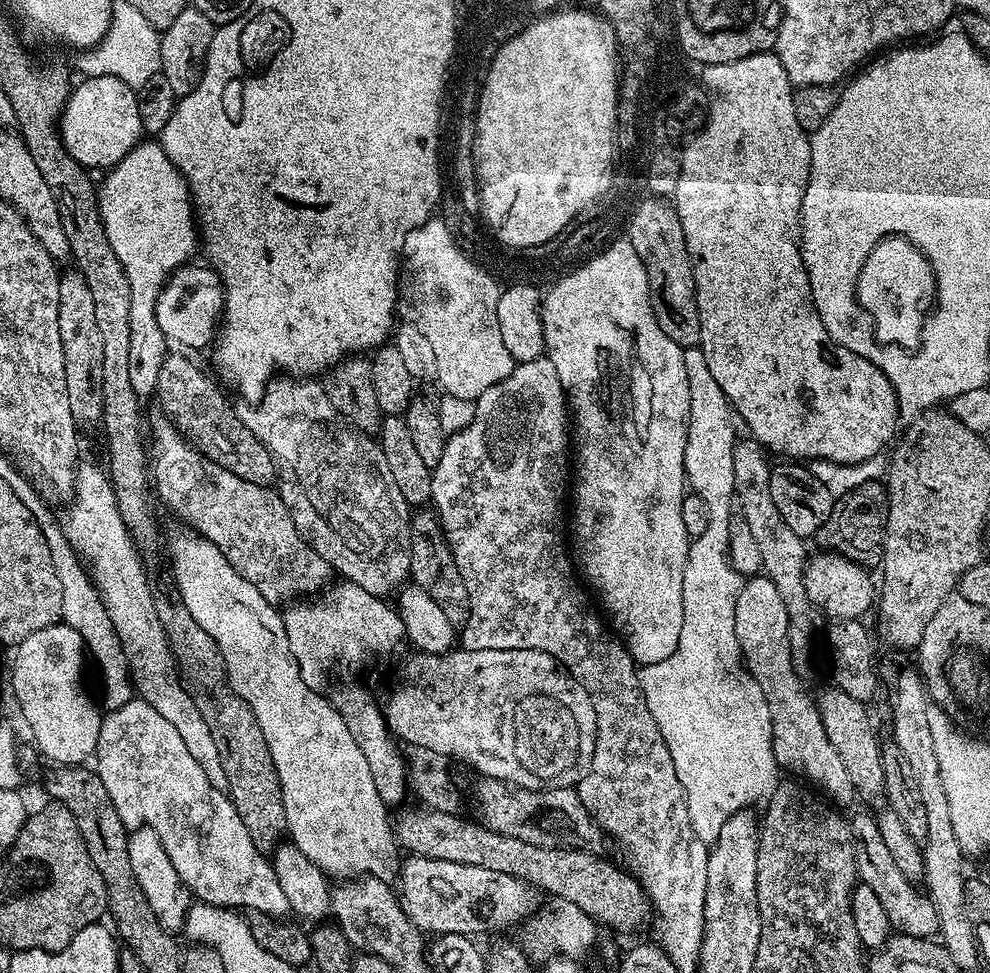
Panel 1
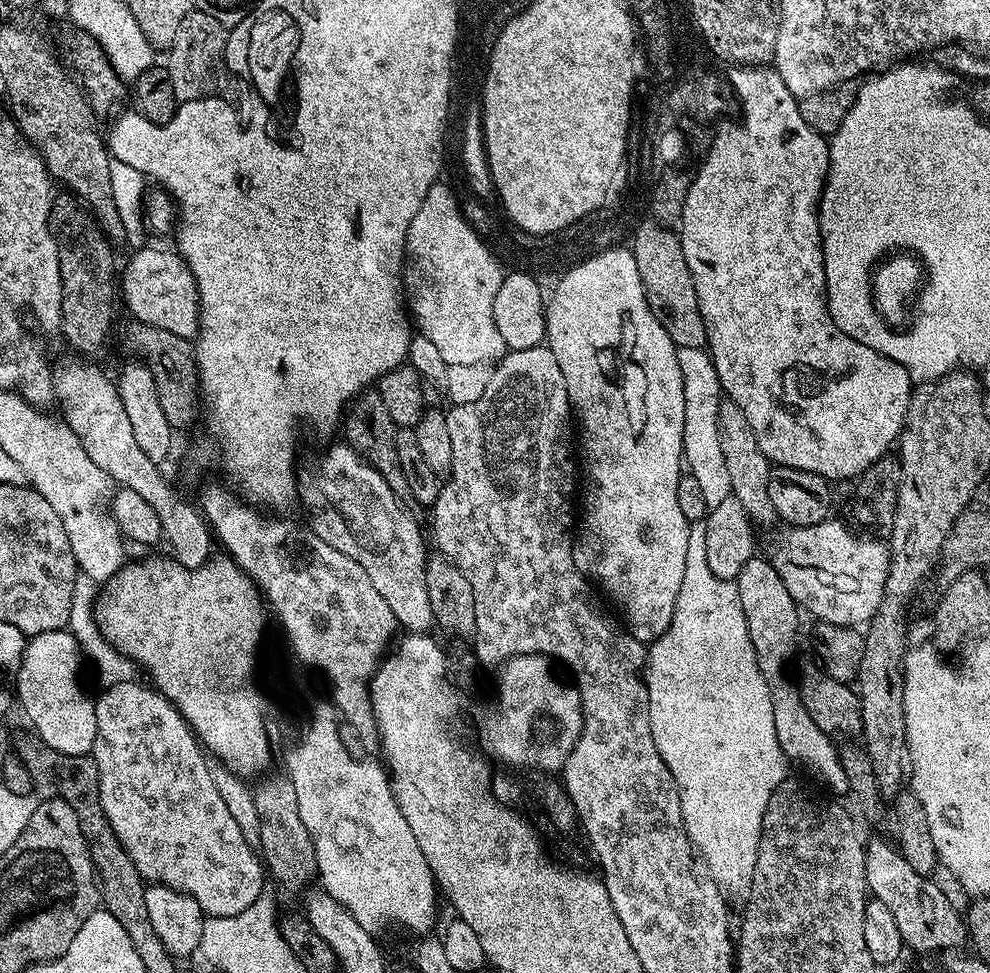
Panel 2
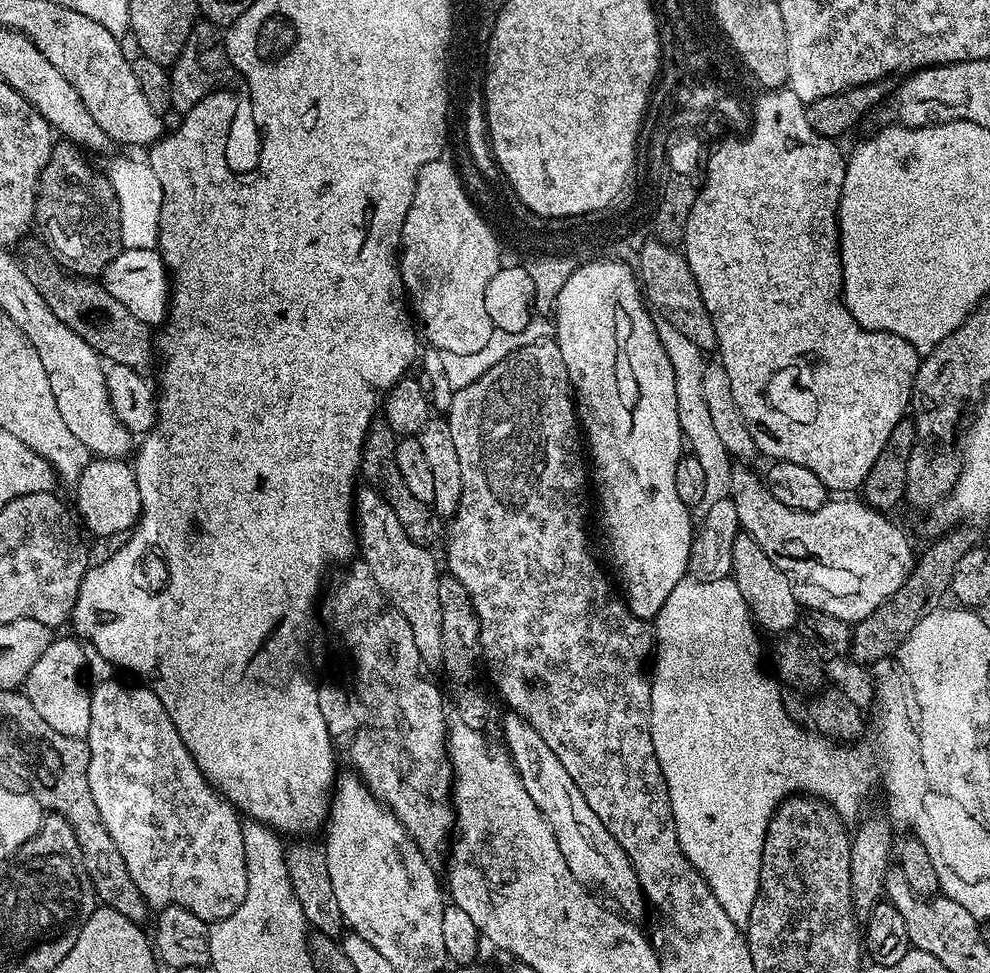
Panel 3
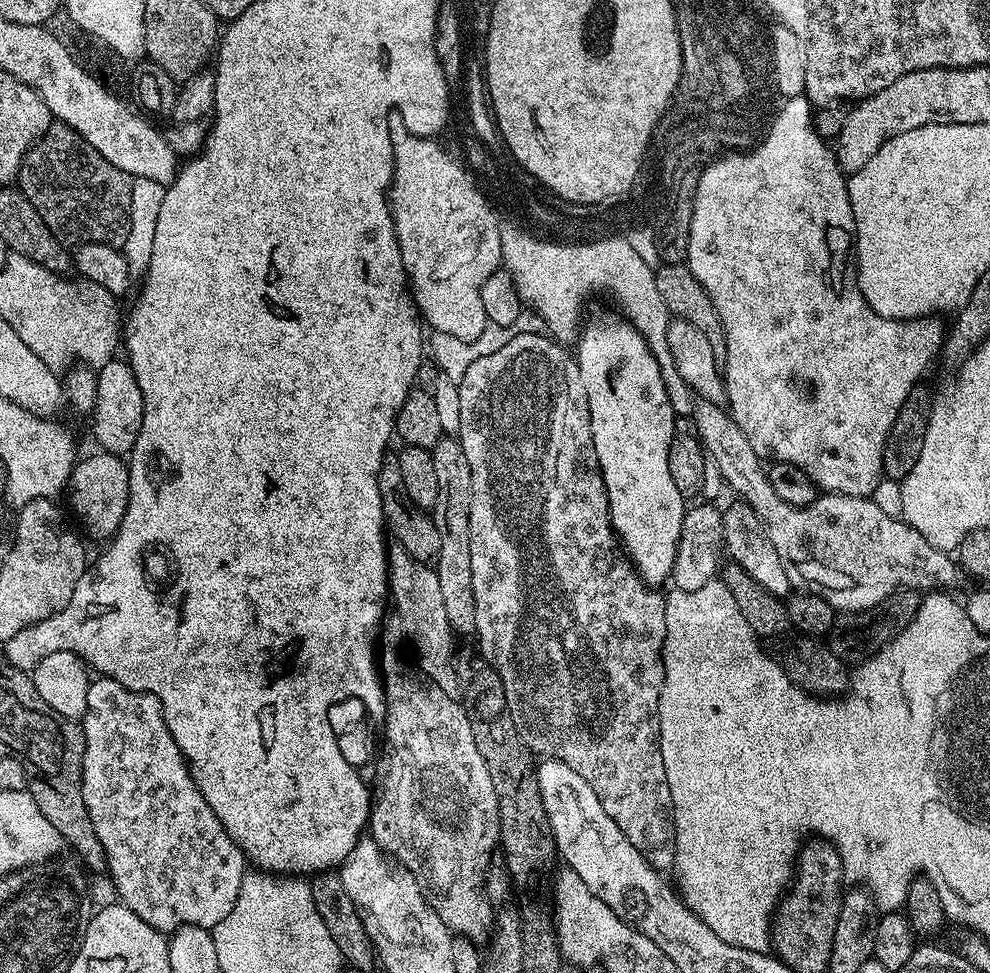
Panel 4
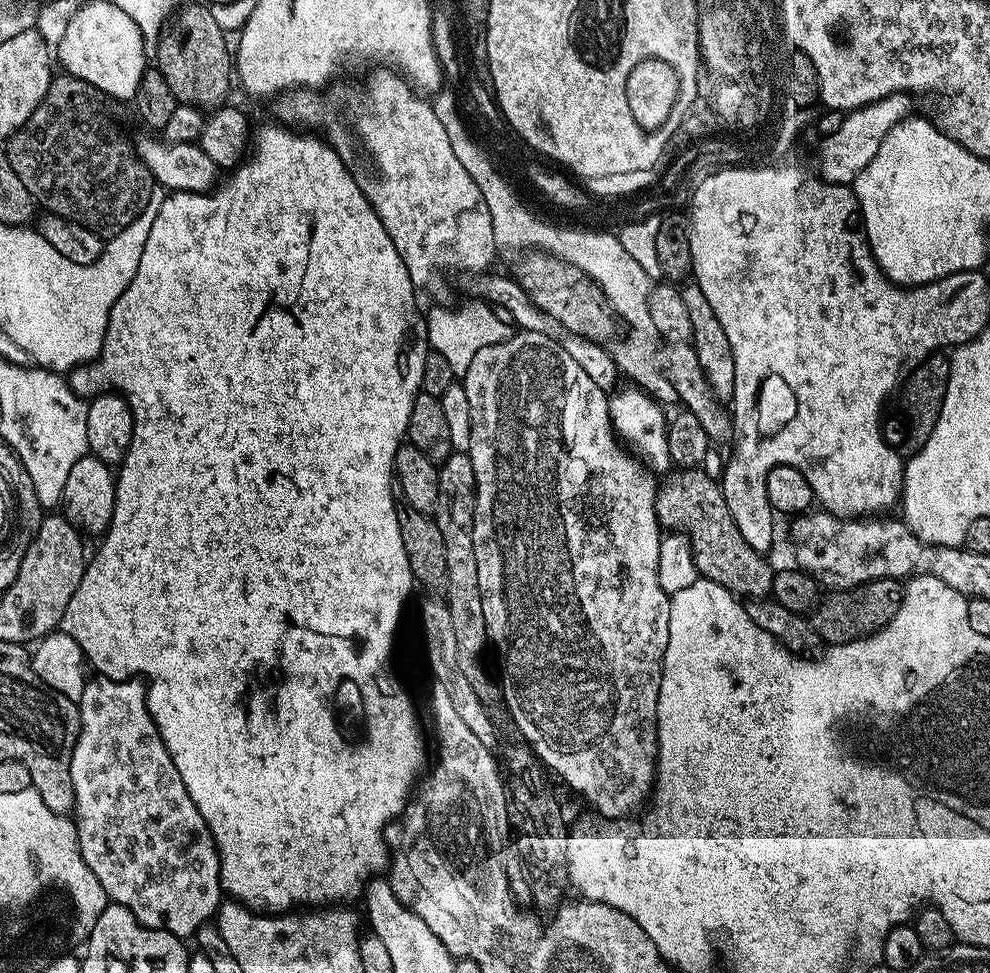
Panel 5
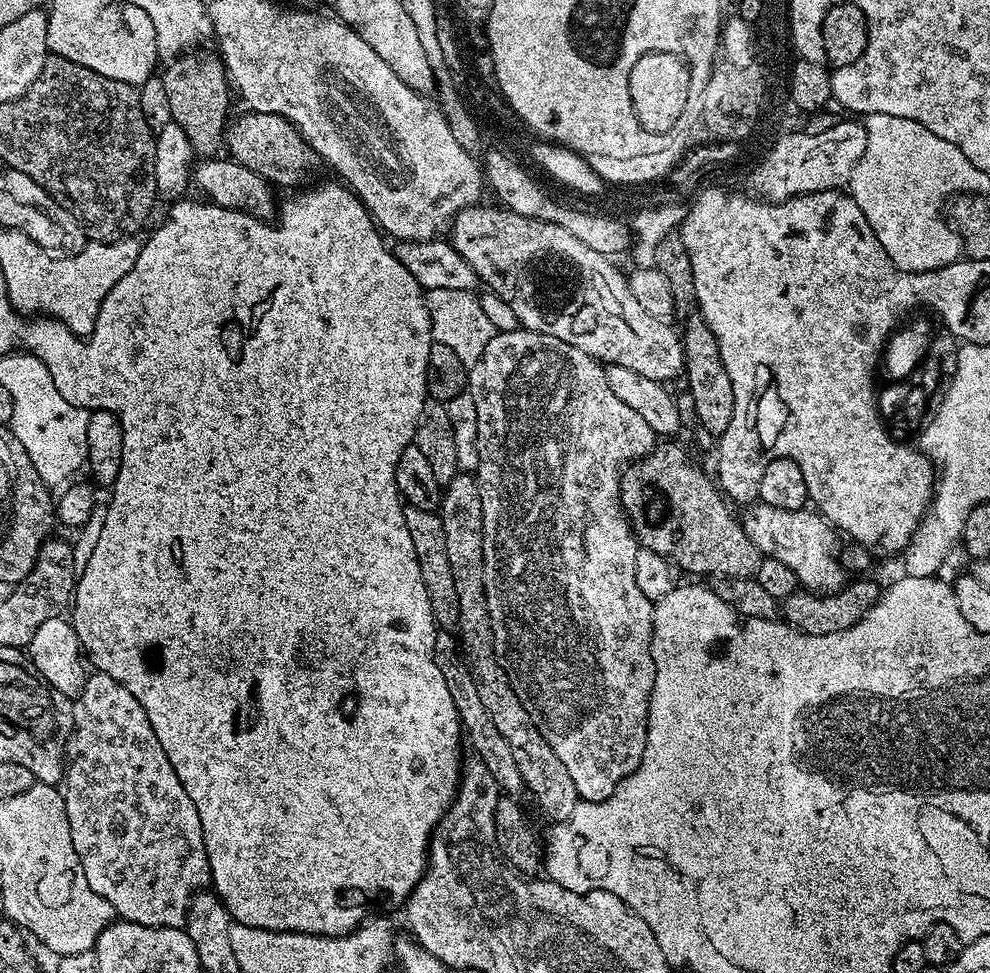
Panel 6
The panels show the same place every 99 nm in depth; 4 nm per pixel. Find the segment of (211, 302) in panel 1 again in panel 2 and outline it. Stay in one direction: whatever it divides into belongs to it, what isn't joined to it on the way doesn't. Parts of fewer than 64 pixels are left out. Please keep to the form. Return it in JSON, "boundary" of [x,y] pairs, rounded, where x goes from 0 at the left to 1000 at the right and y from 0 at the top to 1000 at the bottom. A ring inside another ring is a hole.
{"boundary":[[[141,255],[129,267],[125,275],[125,285],[120,285],[119,296],[125,299],[125,312],[130,317],[132,328],[141,329],[144,333],[158,335],[161,338],[169,339],[180,343],[180,347],[194,349],[202,340],[202,307],[196,290],[196,282],[192,273],[188,273],[186,266],[181,259],[166,255]]]}

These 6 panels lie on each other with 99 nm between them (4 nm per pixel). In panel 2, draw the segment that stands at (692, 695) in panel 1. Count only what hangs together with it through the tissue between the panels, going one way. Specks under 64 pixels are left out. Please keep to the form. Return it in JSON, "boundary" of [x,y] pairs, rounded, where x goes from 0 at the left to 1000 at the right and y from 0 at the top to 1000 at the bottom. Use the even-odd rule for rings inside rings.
{"boundary":[[[684,358],[685,376],[691,385],[693,405],[693,434],[691,435],[690,476],[697,484],[698,492],[707,501],[707,510],[713,512],[716,523],[725,520],[739,508],[737,486],[733,483],[733,470],[729,467],[729,450],[725,440],[725,421],[729,400],[725,380],[721,380],[718,365],[710,358]],[[710,545],[695,548],[693,587],[689,589],[685,619],[681,619],[681,635],[673,652],[658,659],[648,694],[655,706],[657,754],[661,754],[661,767],[665,767],[665,775],[669,775],[669,783],[673,783],[685,808],[693,857],[728,917],[736,922],[755,922],[762,902],[772,831],[794,801],[794,782],[782,754],[778,705],[774,697],[770,697],[770,689],[766,689],[745,606],[740,597],[725,594],[725,590],[717,586]]]}

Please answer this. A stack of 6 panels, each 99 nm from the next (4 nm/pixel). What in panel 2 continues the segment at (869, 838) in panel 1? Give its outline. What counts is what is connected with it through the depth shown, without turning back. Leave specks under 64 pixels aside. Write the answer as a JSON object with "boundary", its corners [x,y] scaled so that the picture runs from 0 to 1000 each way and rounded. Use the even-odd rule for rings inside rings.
{"boundary":[[[893,863],[876,864],[875,906],[877,916],[884,924],[899,934],[911,960],[914,971],[925,978],[948,980],[955,976],[966,976],[970,969],[979,965],[975,942],[962,930],[962,925],[944,909],[944,903],[927,898],[915,887],[915,882],[900,866]]]}

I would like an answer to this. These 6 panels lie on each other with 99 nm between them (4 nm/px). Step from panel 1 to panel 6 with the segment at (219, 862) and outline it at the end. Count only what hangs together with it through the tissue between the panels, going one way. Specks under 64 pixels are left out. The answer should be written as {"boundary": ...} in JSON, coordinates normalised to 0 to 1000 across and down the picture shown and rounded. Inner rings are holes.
{"boundary":[[[94,690],[86,698],[85,708],[81,710],[79,716],[79,735],[71,757],[71,773],[72,777],[67,785],[67,797],[63,803],[65,827],[67,841],[71,845],[71,861],[75,865],[75,874],[87,898],[87,906],[91,906],[91,915],[107,923],[107,927],[111,927],[114,938],[120,945],[129,946],[132,950],[142,950],[153,954],[186,954],[190,945],[190,929],[199,916],[205,914],[212,904],[208,869],[204,861],[204,845],[200,845],[200,832],[196,832],[196,824],[192,824],[184,804],[180,804],[180,795],[176,795],[176,787],[172,787],[172,779],[168,779],[168,771],[164,771],[164,763],[160,763],[156,754],[156,746],[152,746],[152,738],[147,738],[147,730],[143,730],[143,721],[139,721],[139,717],[135,717],[135,713],[127,709],[127,705],[111,697],[111,693]]]}

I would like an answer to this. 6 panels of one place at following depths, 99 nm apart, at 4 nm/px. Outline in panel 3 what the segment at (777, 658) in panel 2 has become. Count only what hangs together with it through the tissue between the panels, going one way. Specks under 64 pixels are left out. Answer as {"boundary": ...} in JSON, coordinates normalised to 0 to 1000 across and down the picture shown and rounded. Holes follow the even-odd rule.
{"boundary":[[[754,549],[741,553],[738,595],[743,597],[745,606],[756,624],[756,629],[769,651],[795,652],[805,644],[806,622],[799,594],[793,588],[787,588],[782,578],[778,578],[774,569],[765,564],[762,553]]]}

